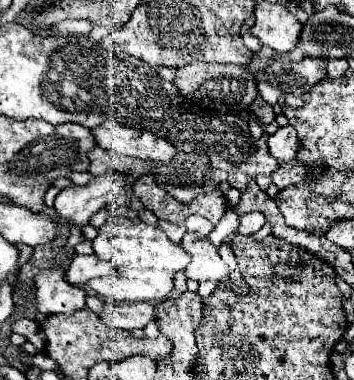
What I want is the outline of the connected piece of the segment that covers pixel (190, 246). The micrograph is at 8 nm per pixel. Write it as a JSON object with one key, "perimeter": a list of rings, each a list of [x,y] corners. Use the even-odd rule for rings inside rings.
{"perimeter":[[[188,232],[182,238],[182,248],[192,256],[192,262],[186,268],[186,276],[192,280],[228,280],[228,266],[220,258],[218,250],[212,246],[210,238]]]}

